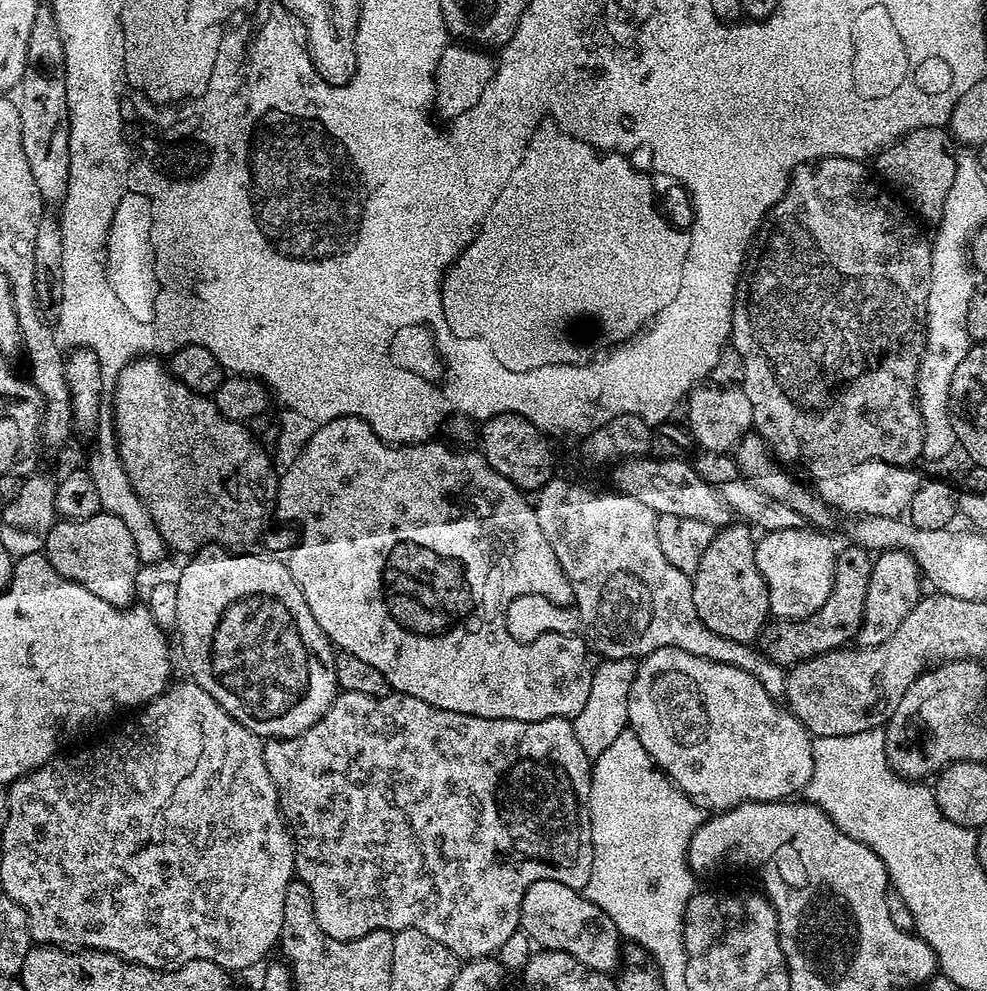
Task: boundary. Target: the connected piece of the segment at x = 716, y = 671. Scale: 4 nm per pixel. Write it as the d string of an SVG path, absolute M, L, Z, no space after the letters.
M659 648L643 657L629 692L628 723L638 742L681 792L697 801L709 800L727 810L747 800L792 798L810 782L812 741L807 728L781 707L746 670L725 664L709 664L681 648Z

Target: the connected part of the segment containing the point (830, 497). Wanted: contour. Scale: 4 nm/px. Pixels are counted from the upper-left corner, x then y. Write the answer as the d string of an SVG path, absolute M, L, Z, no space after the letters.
M868 460L854 468L845 468L828 474L818 487L820 496L837 512L845 512L848 518L866 516L903 517L908 511L914 494L918 494L922 476L912 466L885 464L882 460Z

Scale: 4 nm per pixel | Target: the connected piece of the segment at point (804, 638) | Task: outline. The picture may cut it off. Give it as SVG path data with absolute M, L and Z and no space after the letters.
M859 546L841 547L836 557L836 581L830 590L830 598L813 616L807 616L805 620L781 620L777 619L776 636L771 630L765 631L762 640L772 644L776 640L776 654L774 660L781 666L793 666L806 659L812 659L815 656L822 655L824 652L835 652L843 649L847 640L855 641L860 631L860 622L864 619L864 607L866 606L866 592L870 586L872 578L873 553L866 548Z

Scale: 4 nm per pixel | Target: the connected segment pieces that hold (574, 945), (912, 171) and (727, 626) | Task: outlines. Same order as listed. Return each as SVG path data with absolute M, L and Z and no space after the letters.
M539 880L526 890L520 915L525 921L536 920L534 940L541 949L565 952L578 962L599 972L615 973L621 967L620 944L622 937L614 922L583 891L553 880Z
M943 127L916 128L912 132L904 132L901 137L875 157L875 171L878 176L880 171L879 179L889 189L897 188L908 199L909 209L912 207L924 220L939 221L944 216L946 194L950 194L950 186L954 183L954 141Z
M733 522L727 528L721 528L710 542L706 554L702 554L702 562L695 576L691 577L694 594L694 610L698 610L698 618L714 634L738 644L746 644L756 639L765 631L764 619L769 619L768 587L758 570L756 561L757 537L752 536L753 529L744 522Z

